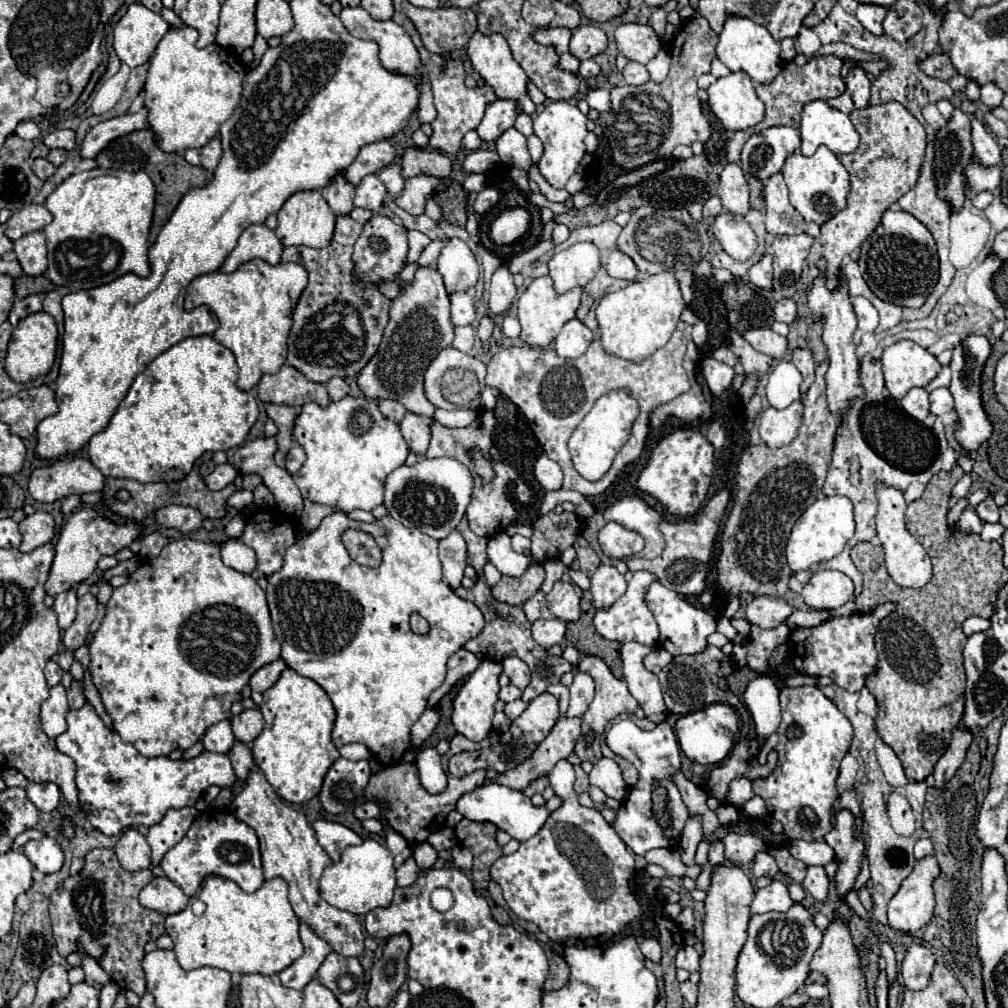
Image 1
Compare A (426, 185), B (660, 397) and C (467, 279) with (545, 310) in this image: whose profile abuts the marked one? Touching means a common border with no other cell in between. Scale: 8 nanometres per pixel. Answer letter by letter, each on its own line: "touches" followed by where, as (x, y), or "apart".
A: apart
B: touches (534, 345)
C: apart

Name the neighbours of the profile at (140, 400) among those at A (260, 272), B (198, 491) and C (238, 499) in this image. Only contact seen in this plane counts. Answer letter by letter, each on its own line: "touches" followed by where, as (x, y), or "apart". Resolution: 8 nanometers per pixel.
A: touches (227, 348)
B: touches (156, 481)
C: apart

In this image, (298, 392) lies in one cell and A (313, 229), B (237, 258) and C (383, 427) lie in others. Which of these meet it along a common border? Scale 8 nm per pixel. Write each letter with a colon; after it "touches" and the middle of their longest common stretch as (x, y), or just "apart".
A: apart
B: apart
C: touches (316, 403)

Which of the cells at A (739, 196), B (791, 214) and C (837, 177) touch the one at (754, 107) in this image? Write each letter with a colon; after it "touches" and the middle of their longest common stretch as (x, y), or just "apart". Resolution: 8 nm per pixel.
A: apart
B: apart
C: apart

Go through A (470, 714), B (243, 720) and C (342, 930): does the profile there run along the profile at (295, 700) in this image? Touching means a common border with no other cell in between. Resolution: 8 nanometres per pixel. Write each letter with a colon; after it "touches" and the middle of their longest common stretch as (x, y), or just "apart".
A: apart
B: touches (262, 728)
C: touches (272, 787)

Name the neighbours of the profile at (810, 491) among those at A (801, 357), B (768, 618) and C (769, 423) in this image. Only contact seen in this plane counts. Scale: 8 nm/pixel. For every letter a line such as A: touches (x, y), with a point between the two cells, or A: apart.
A: touches (812, 380)
B: touches (767, 595)
C: touches (794, 438)

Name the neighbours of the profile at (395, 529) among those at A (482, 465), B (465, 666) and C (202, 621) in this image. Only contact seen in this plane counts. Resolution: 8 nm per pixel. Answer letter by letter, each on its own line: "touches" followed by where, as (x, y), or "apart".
A: apart
B: touches (445, 676)
C: touches (272, 624)

